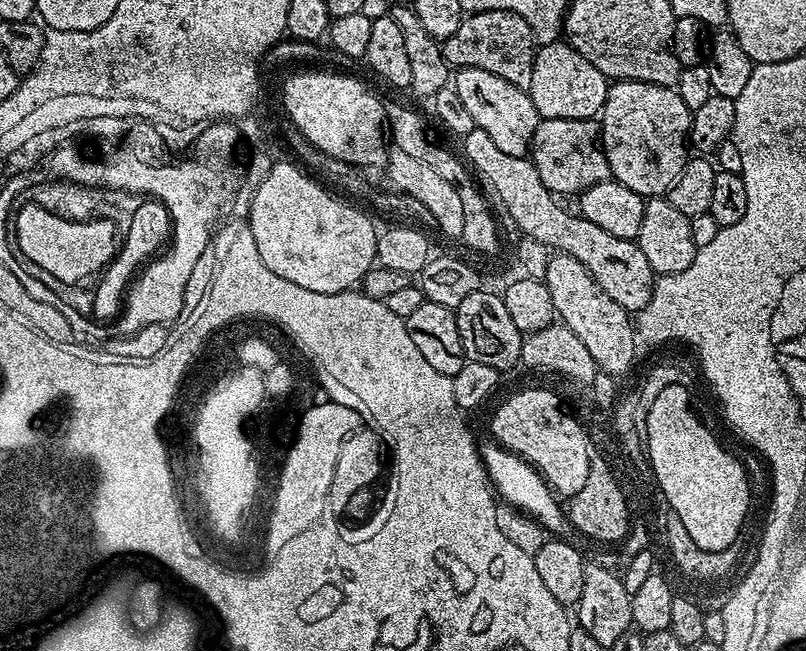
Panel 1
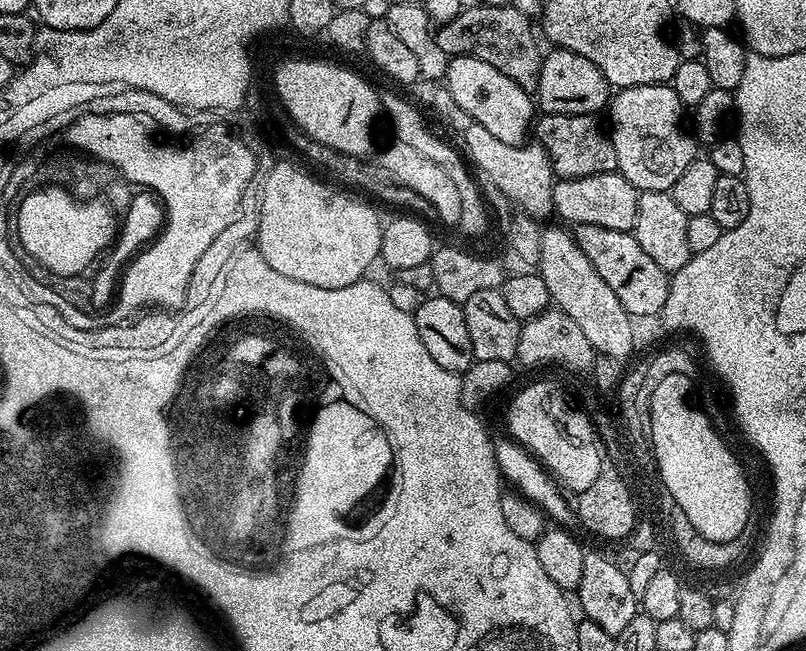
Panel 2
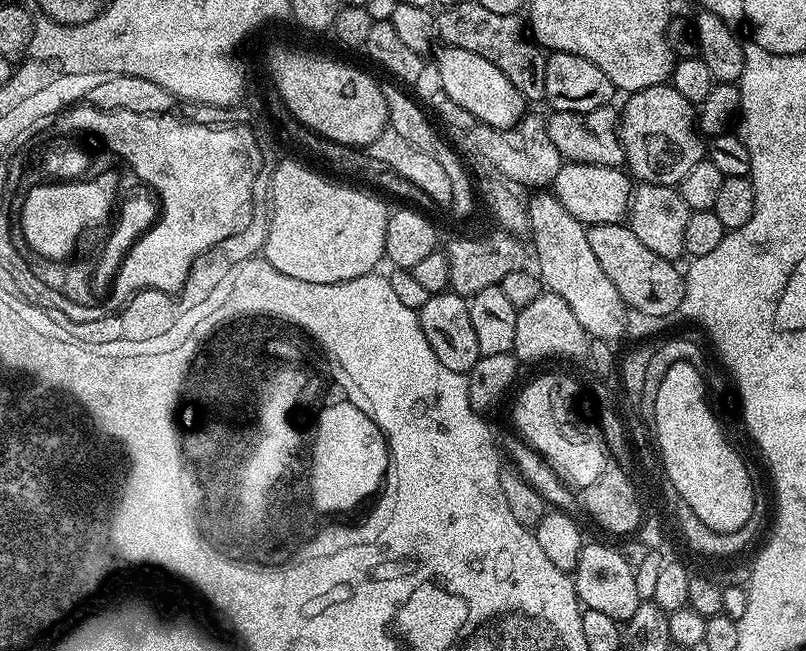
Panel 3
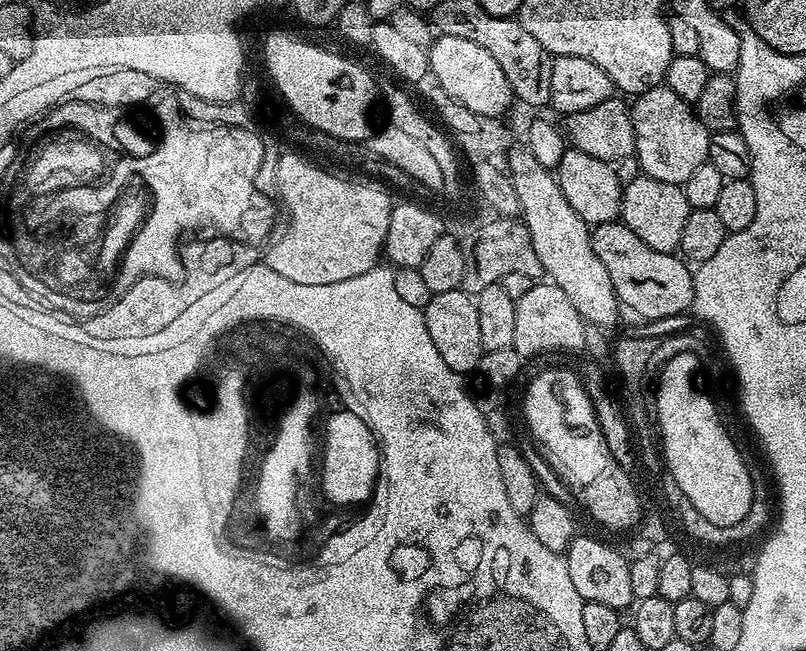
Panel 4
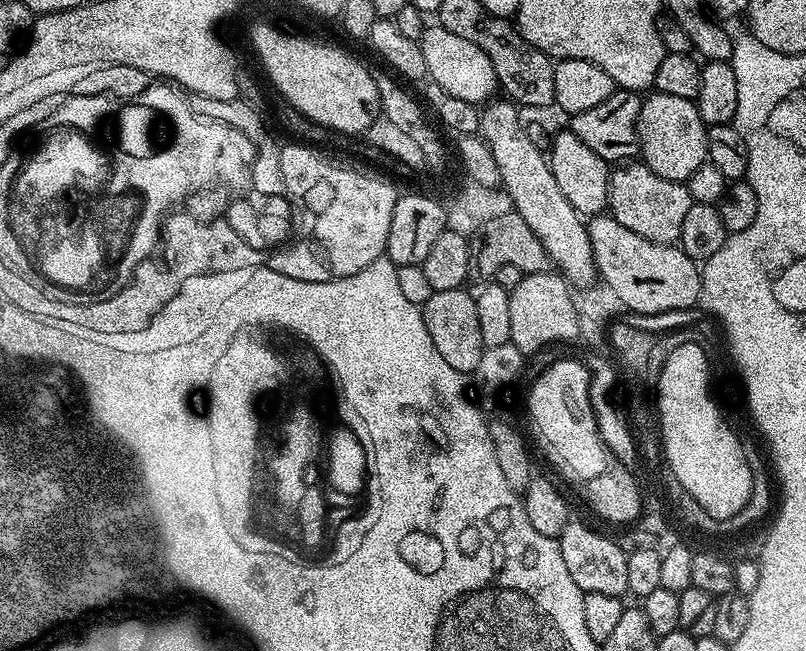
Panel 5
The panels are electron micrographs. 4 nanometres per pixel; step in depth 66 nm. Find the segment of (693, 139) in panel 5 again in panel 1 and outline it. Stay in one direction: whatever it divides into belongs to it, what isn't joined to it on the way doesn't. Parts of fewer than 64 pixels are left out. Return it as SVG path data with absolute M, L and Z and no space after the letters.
M637 80L609 83L598 117L598 135L612 171L611 179L630 186L639 196L663 197L690 158L691 127L692 113L675 88L660 88Z

